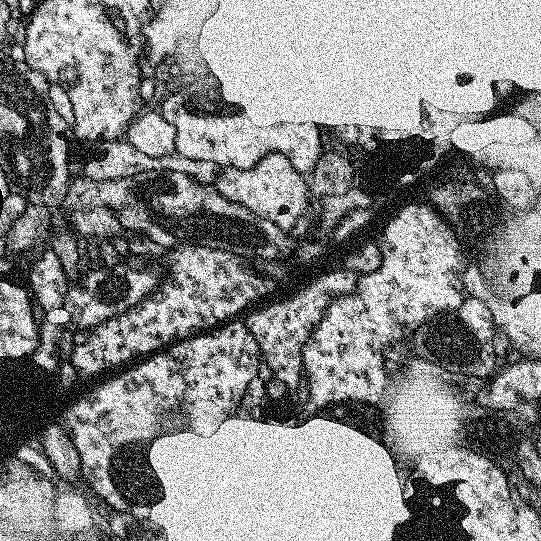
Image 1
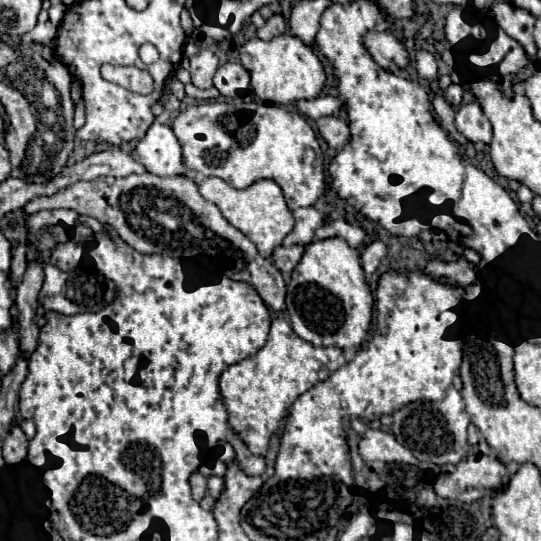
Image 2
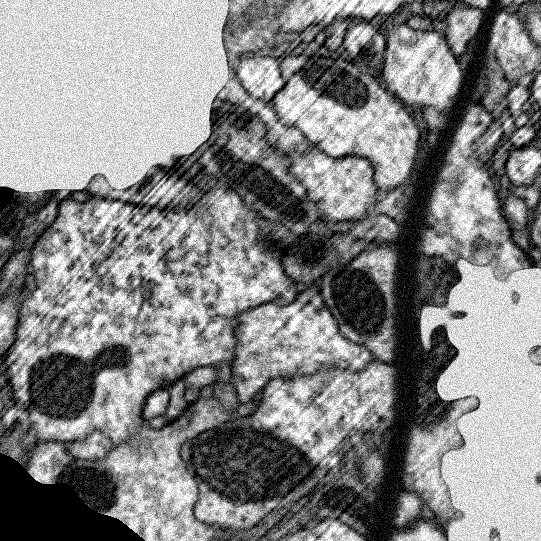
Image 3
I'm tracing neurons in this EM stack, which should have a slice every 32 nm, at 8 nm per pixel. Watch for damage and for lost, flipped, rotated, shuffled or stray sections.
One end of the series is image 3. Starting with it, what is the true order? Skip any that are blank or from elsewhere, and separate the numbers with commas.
3, 1, 2

